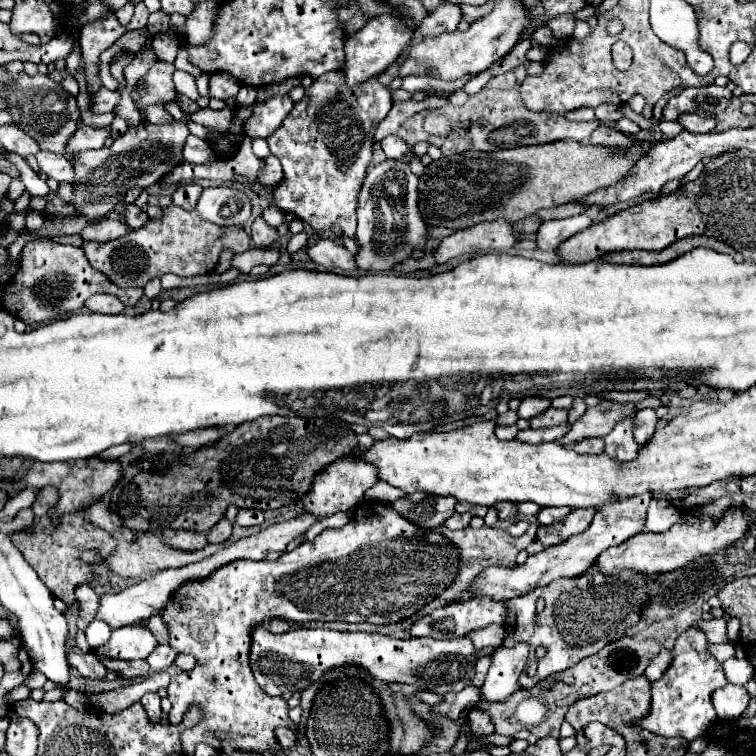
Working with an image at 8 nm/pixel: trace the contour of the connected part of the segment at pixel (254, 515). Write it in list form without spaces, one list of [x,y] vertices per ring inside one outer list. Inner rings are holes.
[[[240,510],[236,516],[236,524],[260,526],[260,524],[264,524],[264,514],[262,514],[262,510]]]

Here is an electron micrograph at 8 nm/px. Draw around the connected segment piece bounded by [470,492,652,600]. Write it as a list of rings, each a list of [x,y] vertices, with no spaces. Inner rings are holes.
[[[646,492],[646,494],[640,494],[640,496],[632,496],[628,500],[620,500],[616,504],[606,504],[596,512],[596,516],[594,516],[594,520],[592,520],[592,524],[586,532],[576,534],[576,536],[572,536],[562,544],[548,547],[533,556],[529,556],[526,564],[522,564],[522,566],[484,570],[478,576],[478,580],[470,586],[470,590],[476,592],[478,598],[490,596],[494,600],[510,600],[510,598],[522,596],[522,594],[526,594],[534,588],[546,586],[556,578],[578,576],[600,556],[600,552],[604,552],[610,546],[618,546],[624,540],[644,532],[646,510],[648,510],[650,500],[652,500],[652,494]]]

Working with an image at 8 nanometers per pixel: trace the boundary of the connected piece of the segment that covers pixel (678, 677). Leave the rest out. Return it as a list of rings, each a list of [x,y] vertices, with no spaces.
[[[696,626],[676,640],[672,654],[672,666],[668,666],[660,680],[652,682],[652,708],[648,716],[640,720],[640,726],[658,736],[682,736],[692,742],[718,720],[710,696],[716,688],[726,686],[728,680],[724,676],[722,664],[708,652],[706,634]]]

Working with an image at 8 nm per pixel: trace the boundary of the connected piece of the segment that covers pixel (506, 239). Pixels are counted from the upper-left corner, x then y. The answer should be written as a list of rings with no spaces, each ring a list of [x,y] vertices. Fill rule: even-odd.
[[[506,220],[482,222],[464,230],[456,230],[452,236],[444,238],[436,248],[436,262],[444,264],[450,258],[462,254],[480,254],[480,252],[504,252],[514,248],[520,242],[518,230]]]

